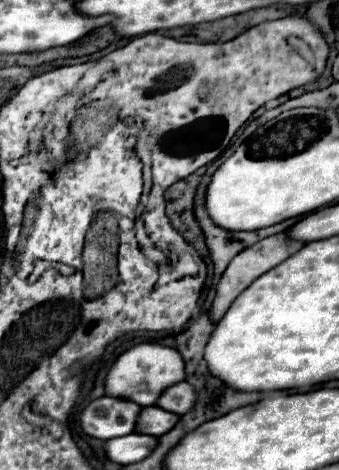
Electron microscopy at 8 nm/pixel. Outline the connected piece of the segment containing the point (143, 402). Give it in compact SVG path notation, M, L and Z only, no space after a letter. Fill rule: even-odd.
M137 344L129 350L125 350L115 364L111 366L107 380L105 380L105 390L109 396L115 398L127 398L133 400L139 406L155 406L159 396L173 384L183 382L185 372L183 372L183 358L175 348L159 346L159 344Z

